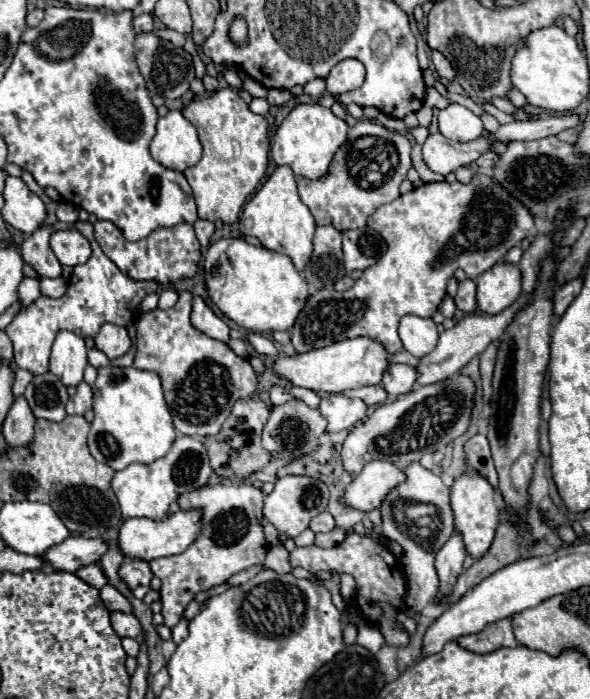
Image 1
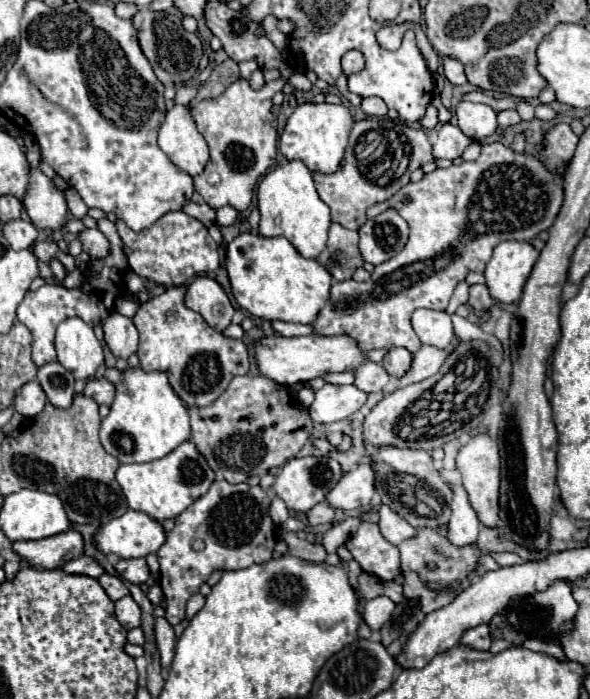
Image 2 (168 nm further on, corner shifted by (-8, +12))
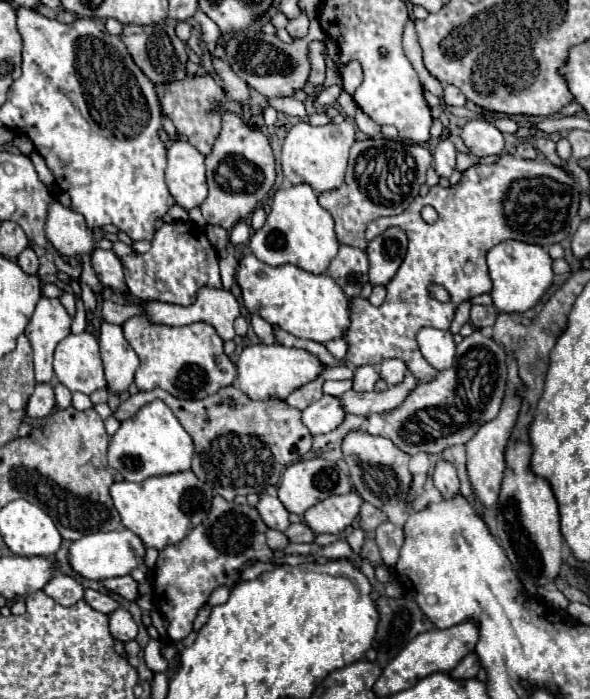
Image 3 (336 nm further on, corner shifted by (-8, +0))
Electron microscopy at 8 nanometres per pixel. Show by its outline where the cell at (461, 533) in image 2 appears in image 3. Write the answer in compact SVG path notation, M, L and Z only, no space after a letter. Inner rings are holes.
M440 462L432 474L434 478L434 484L436 488L442 492L442 496L446 500L452 500L456 494L458 494L458 488L460 488L460 480L456 476L456 468L448 462Z

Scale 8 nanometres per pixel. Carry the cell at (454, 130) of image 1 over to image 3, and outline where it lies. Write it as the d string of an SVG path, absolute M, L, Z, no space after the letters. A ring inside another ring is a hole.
M468 120L462 128L462 140L476 156L500 154L504 150L502 132L486 120Z

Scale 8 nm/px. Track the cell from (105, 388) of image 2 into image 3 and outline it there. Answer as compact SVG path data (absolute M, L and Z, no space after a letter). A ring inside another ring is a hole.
M226 386L214 396L208 396L206 400L178 400L170 396L168 392L154 388L150 392L138 392L130 396L128 400L122 400L118 410L112 414L116 420L128 420L142 408L142 404L148 404L150 400L164 400L164 404L178 416L182 428L192 436L194 440L194 460L192 460L192 472L204 482L210 484L210 488L220 494L226 500L234 500L236 496L248 496L250 492L264 492L266 486L278 484L282 470L288 464L296 464L302 460L302 456L312 448L312 434L304 426L300 410L288 406L284 400L250 400L240 388L236 386Z

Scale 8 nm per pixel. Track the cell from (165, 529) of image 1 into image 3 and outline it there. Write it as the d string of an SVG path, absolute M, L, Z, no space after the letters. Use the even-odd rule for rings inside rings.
M128 528L112 530L112 532L96 532L82 536L82 540L76 540L70 548L70 566L82 574L88 580L106 580L116 576L126 576L134 568L138 568L146 556L146 546L140 540L138 534L134 534Z

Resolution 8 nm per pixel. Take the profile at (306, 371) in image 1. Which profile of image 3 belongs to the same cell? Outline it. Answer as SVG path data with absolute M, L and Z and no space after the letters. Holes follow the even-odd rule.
M254 344L242 350L236 368L238 368L236 386L242 392L246 392L252 400L270 400L270 398L286 400L290 392L316 380L326 366L314 354L302 348L288 348L282 344L272 344L272 346Z

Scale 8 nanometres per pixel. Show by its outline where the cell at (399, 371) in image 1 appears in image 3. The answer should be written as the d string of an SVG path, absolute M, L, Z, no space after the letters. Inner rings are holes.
M384 360L382 362L382 370L380 370L380 378L386 380L388 386L400 384L404 380L406 374L406 364L402 360Z

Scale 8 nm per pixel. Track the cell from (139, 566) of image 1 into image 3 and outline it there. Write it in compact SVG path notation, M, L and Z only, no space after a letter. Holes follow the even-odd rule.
M132 576L108 578L108 580L102 580L102 584L104 584L108 590L112 590L112 592L116 592L116 594L128 598L128 600L136 600L138 594L140 594L140 592L138 592L138 582L136 582Z

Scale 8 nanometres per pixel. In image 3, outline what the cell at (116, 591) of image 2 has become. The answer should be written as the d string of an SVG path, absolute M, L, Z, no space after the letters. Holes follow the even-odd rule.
M86 590L84 592L84 600L92 606L92 608L96 608L96 610L100 610L100 612L104 612L104 614L112 614L120 604L116 602L116 600L112 600L108 594L102 594L102 592L98 592L98 590Z

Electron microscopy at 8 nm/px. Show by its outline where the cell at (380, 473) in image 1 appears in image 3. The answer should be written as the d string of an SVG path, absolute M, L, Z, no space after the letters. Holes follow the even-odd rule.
M350 490L348 494L340 496L330 496L310 508L304 516L304 522L310 524L310 528L314 528L314 532L318 534L340 534L346 526L352 526L362 504L364 498L358 494L358 490Z

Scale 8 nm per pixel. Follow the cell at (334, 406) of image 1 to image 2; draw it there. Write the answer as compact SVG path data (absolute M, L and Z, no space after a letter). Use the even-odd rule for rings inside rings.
M326 384L316 392L312 402L310 418L320 424L332 424L350 418L366 402L366 392L356 386L334 386Z

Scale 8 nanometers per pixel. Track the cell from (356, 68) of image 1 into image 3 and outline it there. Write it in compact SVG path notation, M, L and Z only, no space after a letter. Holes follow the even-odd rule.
M350 62L342 72L342 80L344 80L344 90L352 94L362 84L362 66L358 62Z

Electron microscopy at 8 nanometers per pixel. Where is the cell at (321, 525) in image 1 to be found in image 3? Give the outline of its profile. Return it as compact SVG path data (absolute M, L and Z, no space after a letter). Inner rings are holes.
M304 522L290 524L290 528L286 530L286 536L290 538L290 542L308 542L308 544L312 544L316 540L316 532Z

